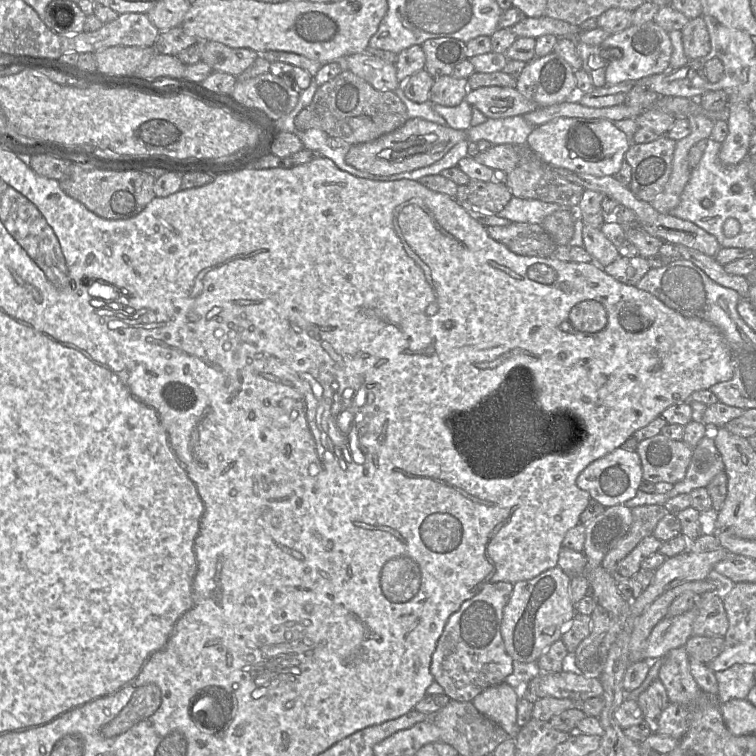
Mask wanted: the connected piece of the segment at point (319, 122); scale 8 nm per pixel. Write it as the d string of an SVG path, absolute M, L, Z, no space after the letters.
M349 70L319 86L312 101L295 118L299 131L319 129L351 145L371 142L401 127L408 120L405 104L393 91L380 91Z

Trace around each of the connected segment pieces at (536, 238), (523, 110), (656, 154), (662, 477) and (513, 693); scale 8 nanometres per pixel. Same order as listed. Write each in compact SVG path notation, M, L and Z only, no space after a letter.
M509 223L486 227L486 232L490 238L520 256L549 258L557 246L540 224Z
M481 87L468 92L465 101L487 119L524 116L537 109L537 106L521 95L516 88L510 87Z
M666 135L644 143L631 143L625 161L631 167L630 191L651 203L665 188L672 171L676 141Z
M661 433L638 442L643 480L656 484L676 484L685 477L693 449L683 440L672 440Z
M503 682L486 688L472 703L482 715L506 731L510 738L515 738L520 729L517 702L523 697L522 689L513 689Z

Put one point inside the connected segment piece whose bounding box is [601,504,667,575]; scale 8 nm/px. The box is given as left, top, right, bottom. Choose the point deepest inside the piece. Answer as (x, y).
(644, 518)

